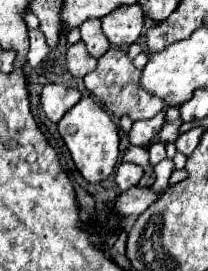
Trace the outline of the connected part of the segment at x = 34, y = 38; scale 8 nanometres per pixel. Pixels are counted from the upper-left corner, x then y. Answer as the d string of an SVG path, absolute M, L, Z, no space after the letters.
M40 29L30 31L30 51L26 53L26 63L32 69L40 69L40 65L46 61L46 57L50 55L50 47L44 41L44 35Z

